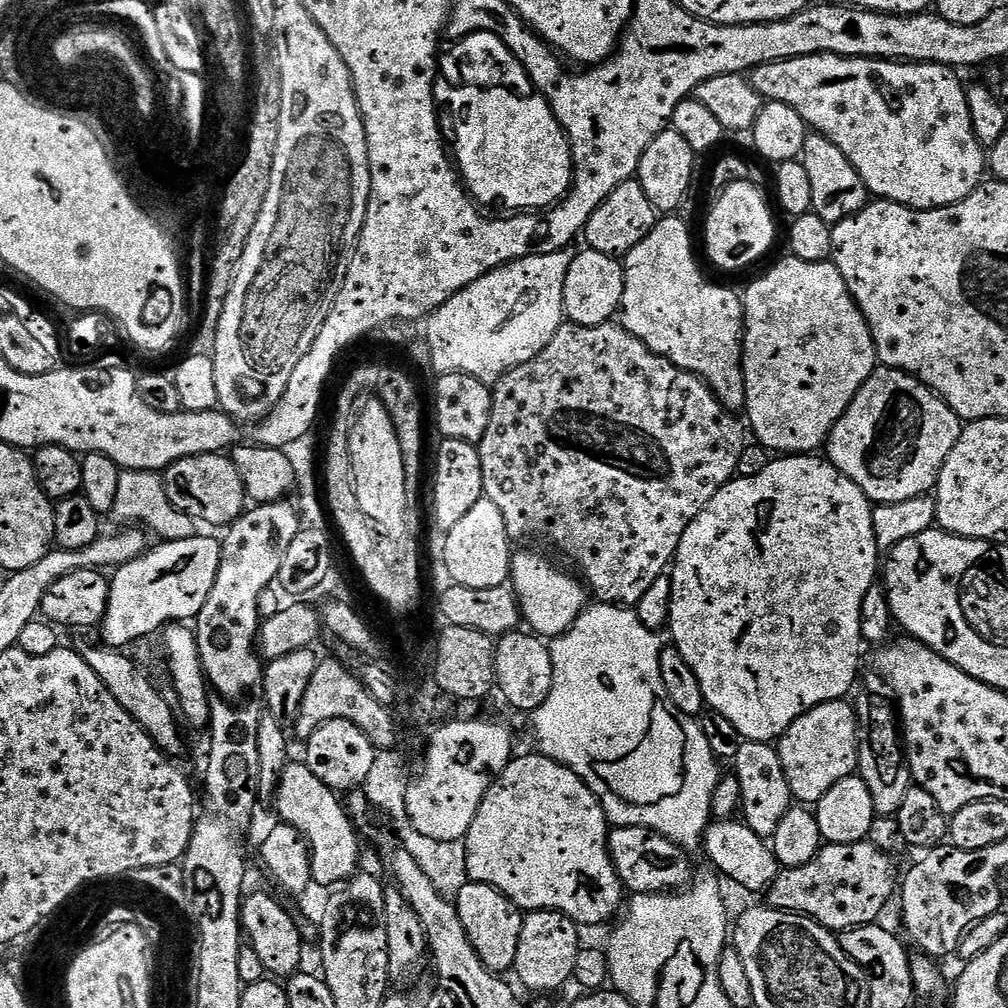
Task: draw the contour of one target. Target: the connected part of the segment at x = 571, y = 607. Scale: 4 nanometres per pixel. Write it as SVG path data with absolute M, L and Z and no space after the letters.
M517 551L513 555L510 586L520 600L523 623L535 635L541 638L560 636L570 626L574 626L576 619L589 607L589 589L573 576L567 576L562 569L555 568L546 557L539 556L536 552Z

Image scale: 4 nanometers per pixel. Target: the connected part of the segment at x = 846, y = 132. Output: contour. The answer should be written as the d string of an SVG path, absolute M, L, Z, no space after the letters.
M834 54L770 62L750 73L752 85L761 98L794 106L809 129L830 138L842 154L846 154L873 197L893 200L907 208L945 208L957 204L979 188L985 179L986 148L972 125L965 81L956 76L959 76L957 69L941 64L869 60Z

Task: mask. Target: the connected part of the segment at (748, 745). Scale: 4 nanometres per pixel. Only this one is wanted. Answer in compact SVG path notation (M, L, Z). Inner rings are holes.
M762 740L747 741L736 755L736 784L740 787L740 804L744 807L742 819L754 834L771 838L782 823L782 818L794 807L790 782L782 770L780 753L771 743Z

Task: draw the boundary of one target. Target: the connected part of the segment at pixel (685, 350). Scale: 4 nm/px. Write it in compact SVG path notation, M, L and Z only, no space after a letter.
M668 214L663 218L657 219L654 230L650 230L650 234L646 234L646 238L642 238L642 242L638 242L638 246L634 246L634 250L630 250L622 257L624 265L624 293L622 294L618 320L619 323L624 325L626 331L634 334L634 338L641 340L650 350L654 350L662 358L674 362L682 370L693 372L694 375L700 377L711 388L718 399L723 402L724 407L729 412L739 413L744 408L744 403L746 402L746 386L744 385L744 301L739 291L735 292L732 288L723 288L720 284L711 284L700 273L700 264L696 261L696 248L692 245L692 232L688 229L687 222L679 220L678 217L679 215L676 214Z

